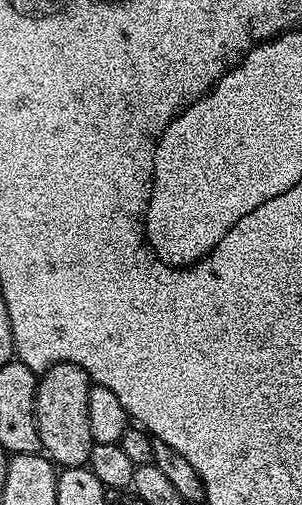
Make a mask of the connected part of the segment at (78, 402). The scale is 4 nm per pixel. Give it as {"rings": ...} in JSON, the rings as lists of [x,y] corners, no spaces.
{"rings":[[[58,364],[39,376],[39,385],[35,391],[37,434],[47,459],[60,469],[84,467],[90,458],[91,448],[96,444],[93,434],[89,434],[89,390],[92,383],[87,372],[76,364]]]}

